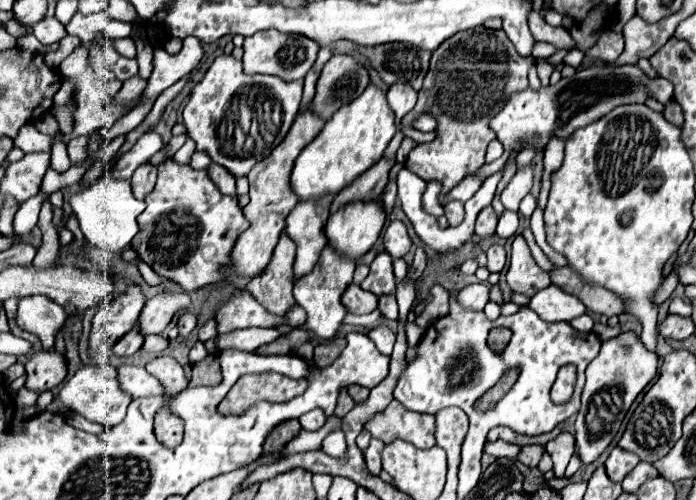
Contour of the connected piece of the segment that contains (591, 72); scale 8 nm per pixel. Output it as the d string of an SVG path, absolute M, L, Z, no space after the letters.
M592 65L586 69L578 69L574 77L560 79L556 85L550 85L550 89L540 87L538 91L526 89L510 97L506 107L492 119L492 129L496 131L496 137L504 145L504 155L494 163L488 165L486 171L492 175L500 165L504 165L504 157L508 157L508 145L516 145L516 149L522 147L522 141L538 133L540 143L546 145L548 137L568 137L572 129L584 127L598 117L604 117L618 105L626 103L646 103L646 99L652 97L660 103L668 103L674 97L674 85L666 77L650 77L646 75L638 65Z

